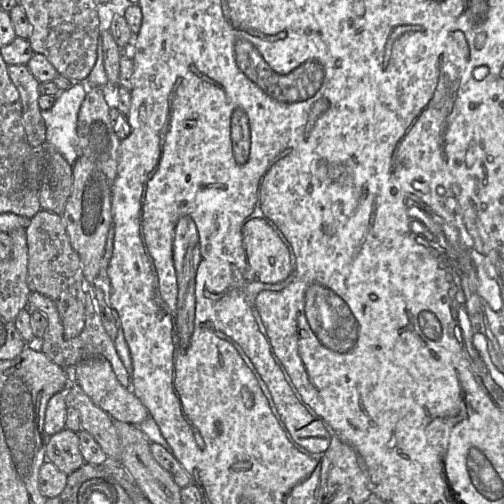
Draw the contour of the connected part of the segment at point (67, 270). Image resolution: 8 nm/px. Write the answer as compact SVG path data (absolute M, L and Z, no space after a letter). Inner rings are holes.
M40 210L26 228L28 248L27 286L30 292L39 292L56 305L66 338L77 337L84 328L84 276L79 255L71 246L60 215Z

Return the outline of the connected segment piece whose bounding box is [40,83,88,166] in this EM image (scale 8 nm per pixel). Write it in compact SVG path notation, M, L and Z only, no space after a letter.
M72 83L56 96L50 109L40 111L46 126L47 147L58 151L70 166L79 157L78 113L87 91L86 83Z

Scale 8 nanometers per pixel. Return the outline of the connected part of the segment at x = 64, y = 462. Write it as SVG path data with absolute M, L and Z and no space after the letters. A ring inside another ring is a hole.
M67 428L50 436L46 444L46 460L66 475L78 470L85 461L79 449L78 433Z

